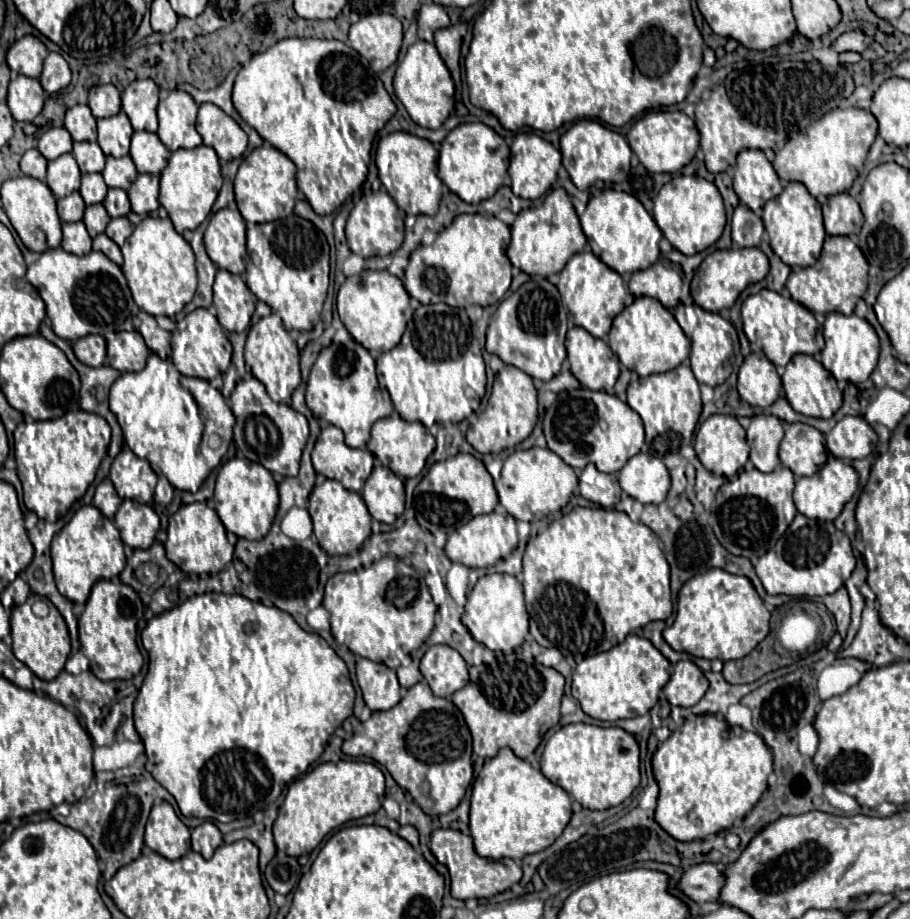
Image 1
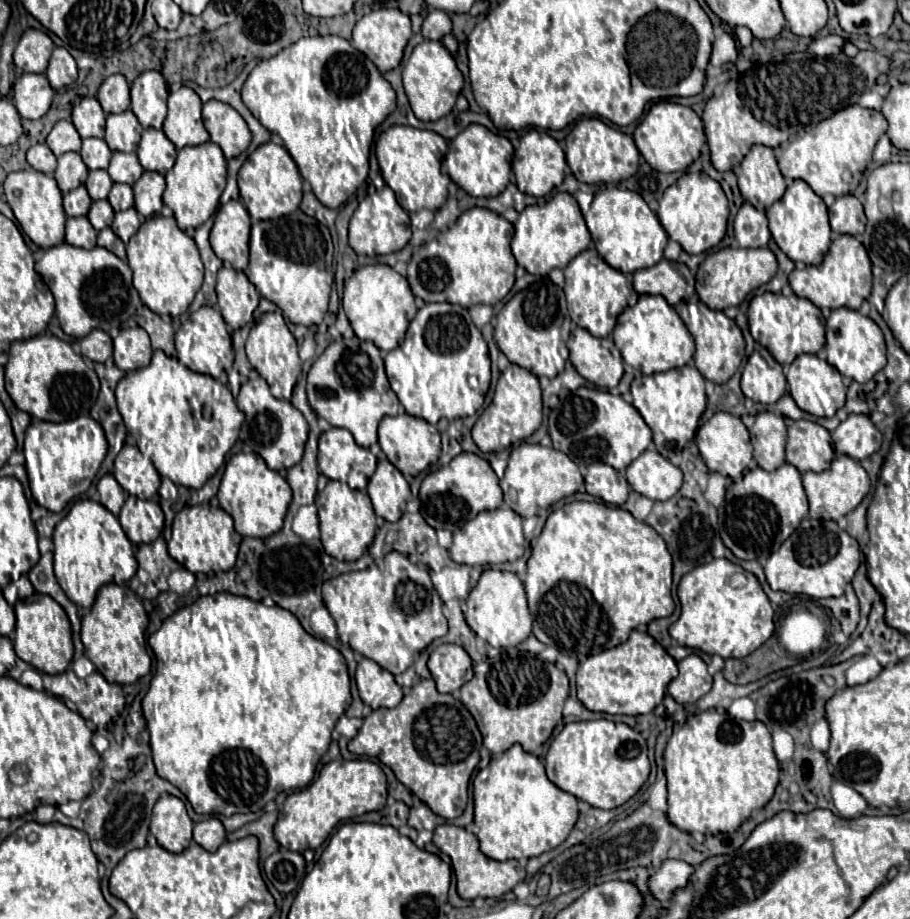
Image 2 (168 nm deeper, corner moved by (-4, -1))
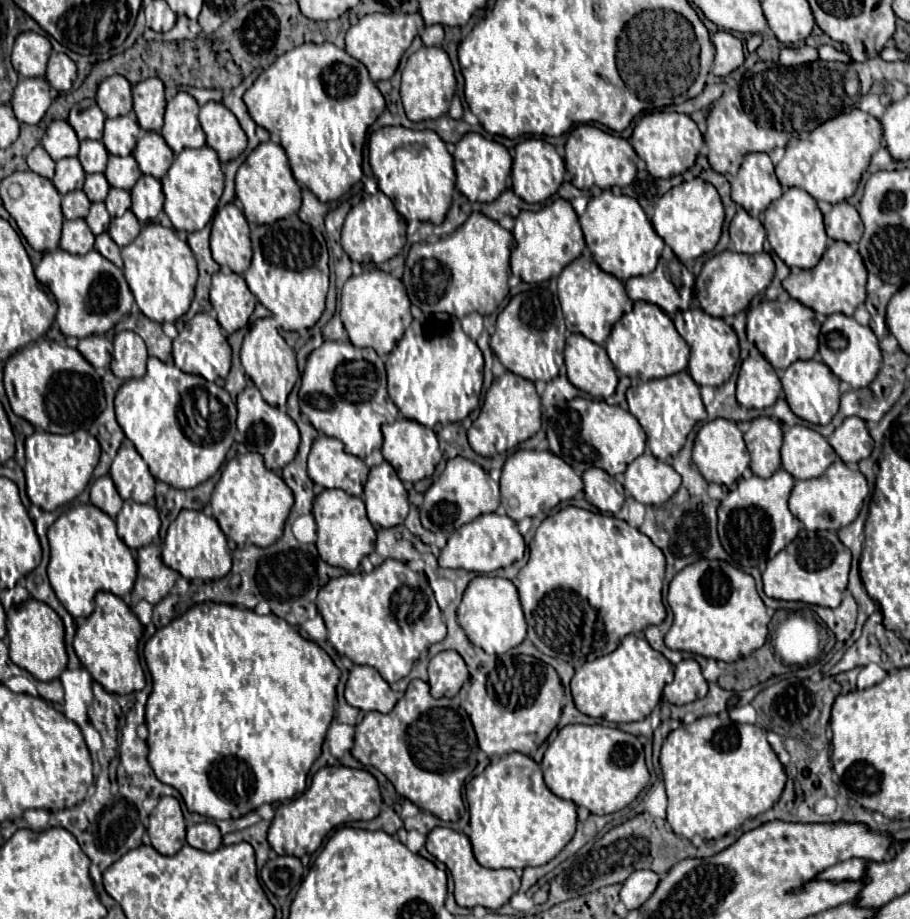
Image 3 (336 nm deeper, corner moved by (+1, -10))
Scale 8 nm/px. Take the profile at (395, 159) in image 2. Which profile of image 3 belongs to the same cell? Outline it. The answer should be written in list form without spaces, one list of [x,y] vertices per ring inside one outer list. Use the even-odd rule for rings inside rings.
[[[381,127],[369,135],[369,163],[378,188],[393,201],[395,209],[407,221],[443,223],[455,189],[455,169],[445,141],[435,131]]]

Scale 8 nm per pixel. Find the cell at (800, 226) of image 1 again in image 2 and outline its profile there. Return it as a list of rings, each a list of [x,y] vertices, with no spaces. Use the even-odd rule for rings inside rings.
[[[792,180],[786,188],[786,194],[776,200],[768,210],[766,216],[770,220],[770,232],[776,240],[778,248],[794,262],[814,264],[818,266],[824,258],[824,254],[830,248],[830,224],[828,224],[828,212],[826,204],[820,196],[814,194],[814,190],[800,180]]]

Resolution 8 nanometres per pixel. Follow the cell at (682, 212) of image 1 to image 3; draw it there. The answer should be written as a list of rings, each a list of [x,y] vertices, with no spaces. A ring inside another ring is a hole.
[[[699,177],[669,189],[657,201],[655,213],[651,217],[651,223],[655,231],[659,231],[659,237],[673,249],[673,253],[681,261],[697,259],[699,255],[711,251],[721,237],[723,221],[725,221],[725,213],[717,189]]]

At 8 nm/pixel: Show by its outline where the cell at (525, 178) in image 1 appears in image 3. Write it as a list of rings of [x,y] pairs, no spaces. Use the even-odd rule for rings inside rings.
[[[525,139],[515,147],[513,159],[513,191],[527,203],[539,203],[557,193],[565,179],[565,163],[555,147],[543,139]]]

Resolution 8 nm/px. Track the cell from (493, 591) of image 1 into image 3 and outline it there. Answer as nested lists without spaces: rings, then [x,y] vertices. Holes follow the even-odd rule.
[[[477,575],[465,589],[463,601],[457,609],[457,621],[473,645],[481,647],[485,653],[507,653],[509,649],[523,643],[527,637],[527,623],[519,603],[515,585],[509,579]]]

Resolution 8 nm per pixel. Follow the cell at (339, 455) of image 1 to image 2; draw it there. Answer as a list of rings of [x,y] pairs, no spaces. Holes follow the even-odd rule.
[[[330,428],[318,440],[318,468],[330,480],[364,490],[376,470],[376,456],[354,442],[344,428]]]

